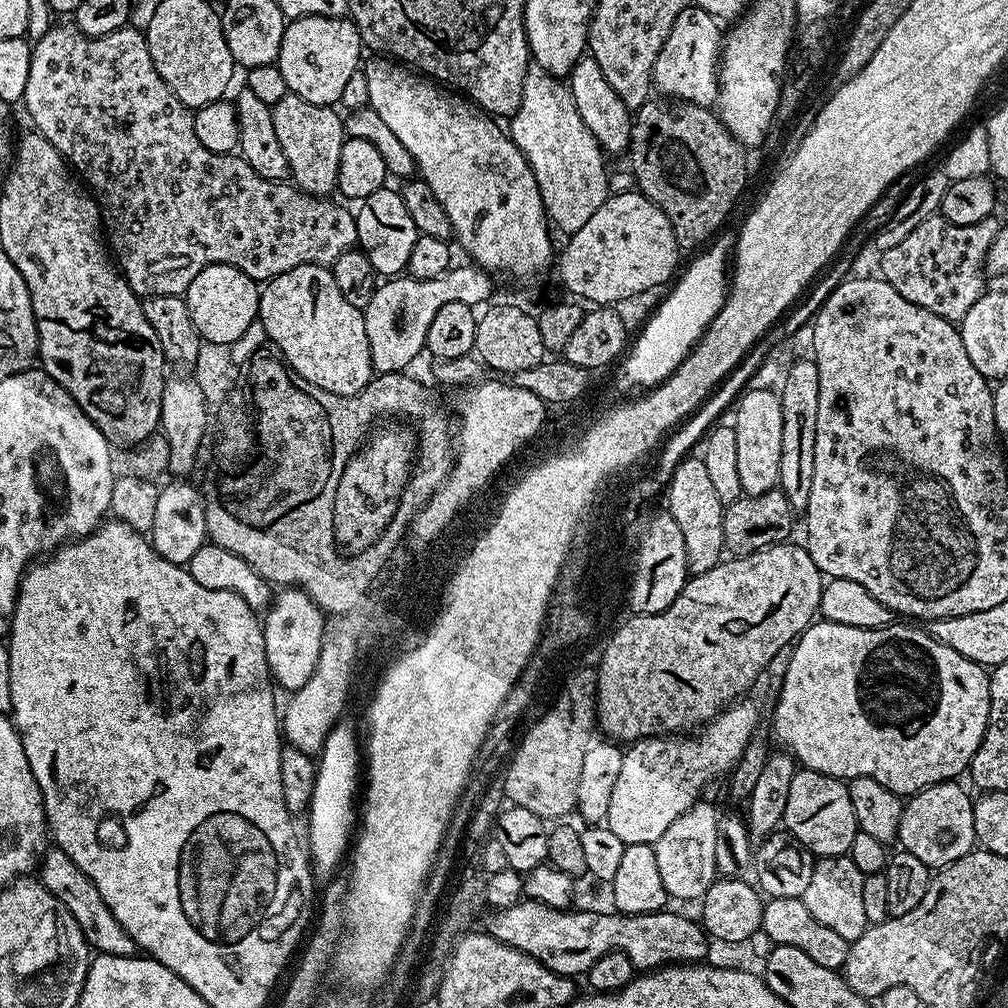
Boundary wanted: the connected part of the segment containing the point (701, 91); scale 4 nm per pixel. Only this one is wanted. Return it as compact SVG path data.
M689 6L674 18L674 30L670 30L670 38L662 42L662 50L658 50L658 60L652 71L655 91L661 97L682 100L686 104L712 106L717 103L722 51L722 28L720 32L719 26L717 17L695 6Z

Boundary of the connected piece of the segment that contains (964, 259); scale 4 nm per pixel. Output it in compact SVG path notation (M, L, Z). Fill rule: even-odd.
M935 214L907 234L902 242L890 246L880 256L879 275L906 302L922 306L953 322L960 322L986 291L986 261L990 246L1000 233L1001 221L995 215L970 226L958 226Z

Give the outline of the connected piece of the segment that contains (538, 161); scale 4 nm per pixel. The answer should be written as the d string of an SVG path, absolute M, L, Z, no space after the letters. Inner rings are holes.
M529 67L522 86L522 102L518 110L510 117L510 135L512 141L518 146L524 157L528 159L529 166L538 184L538 190L542 194L544 211L548 213L549 221L556 224L564 231L571 234L582 230L594 210L608 201L610 189L608 189L608 172L604 169L605 153L599 142L586 130L586 122L578 114L574 106L572 91L567 83L561 82L557 77L551 76L544 68Z

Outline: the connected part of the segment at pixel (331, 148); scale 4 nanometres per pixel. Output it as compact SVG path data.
M289 94L272 105L272 117L278 142L286 153L286 162L290 162L291 183L311 196L331 197L337 191L338 158L342 158L346 139L341 113L327 104L306 102L306 98Z

